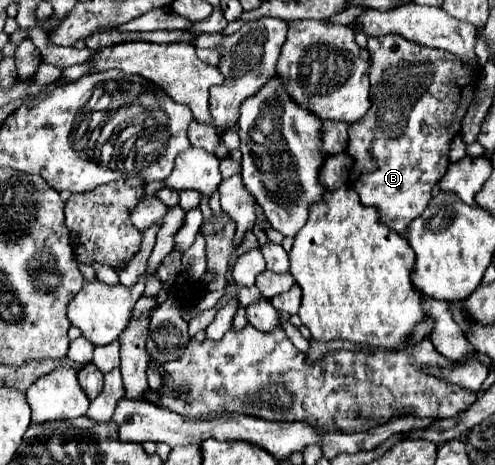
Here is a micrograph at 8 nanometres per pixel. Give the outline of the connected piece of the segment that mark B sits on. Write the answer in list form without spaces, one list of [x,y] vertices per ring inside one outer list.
[[[384,35],[384,39],[368,39],[368,51],[372,55],[370,67],[370,111],[350,127],[348,153],[354,157],[354,167],[350,171],[350,183],[360,195],[364,205],[374,205],[380,219],[394,231],[406,233],[408,225],[416,215],[428,207],[432,199],[432,189],[444,175],[448,167],[448,149],[454,135],[460,131],[460,123],[472,101],[478,75],[468,69],[456,55],[436,47],[416,45],[400,35]]]

